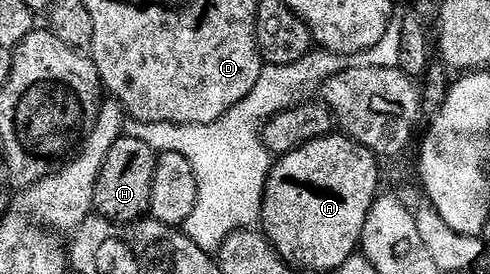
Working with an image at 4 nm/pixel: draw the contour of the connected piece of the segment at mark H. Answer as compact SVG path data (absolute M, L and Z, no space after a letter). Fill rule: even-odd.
M120 137L107 156L96 185L95 206L99 214L118 222L133 222L145 218L152 207L157 169L160 169L160 159L155 149L137 137Z

